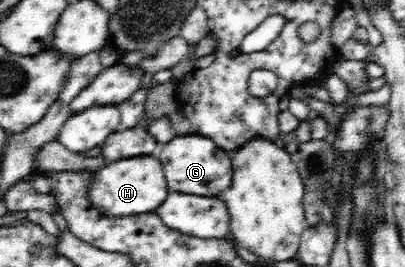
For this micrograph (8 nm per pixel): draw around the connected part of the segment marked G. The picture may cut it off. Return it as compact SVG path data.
M196 134L176 135L161 145L155 154L162 164L169 193L180 192L219 197L232 185L233 163L231 153L218 147L212 139Z

